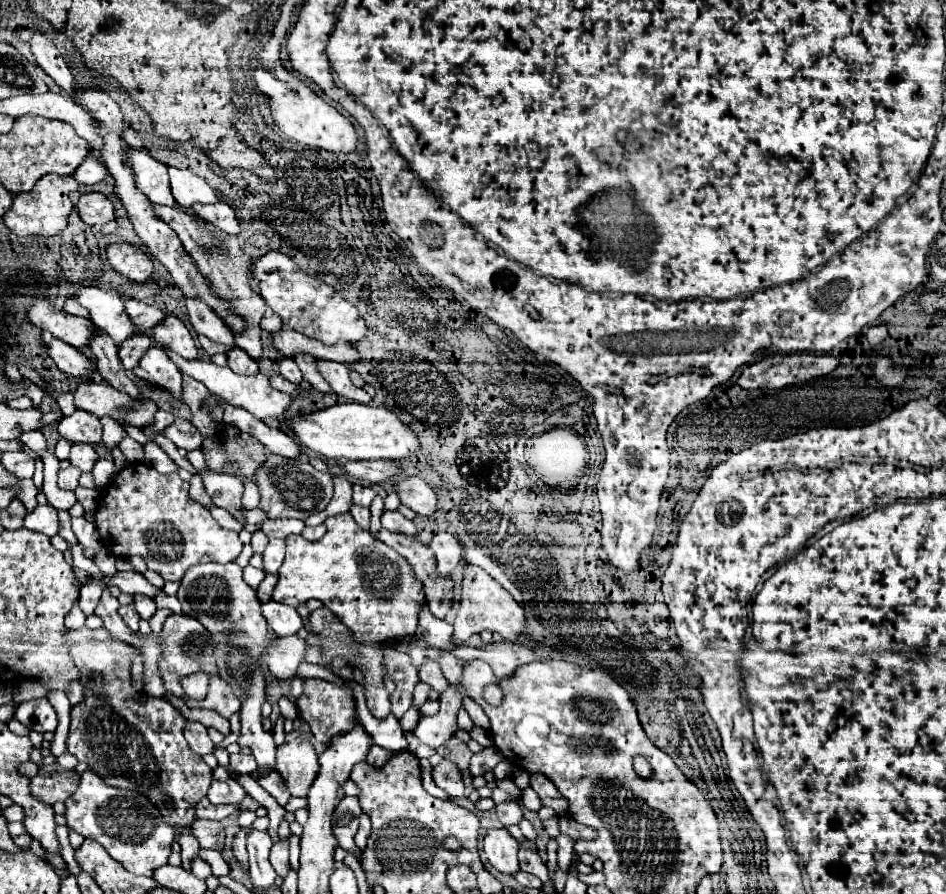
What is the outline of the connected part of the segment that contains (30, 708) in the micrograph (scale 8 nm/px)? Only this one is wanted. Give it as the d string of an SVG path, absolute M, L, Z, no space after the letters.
M32 699L24 701L16 707L14 717L28 729L44 733L44 731L54 731L58 725L56 711L50 705L48 699Z

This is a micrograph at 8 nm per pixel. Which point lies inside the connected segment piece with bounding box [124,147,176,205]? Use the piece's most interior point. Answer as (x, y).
(151, 176)

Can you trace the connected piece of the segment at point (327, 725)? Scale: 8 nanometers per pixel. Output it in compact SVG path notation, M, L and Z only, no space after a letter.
M306 679L304 695L296 699L296 705L320 743L328 743L334 733L350 729L356 721L352 691L322 679Z

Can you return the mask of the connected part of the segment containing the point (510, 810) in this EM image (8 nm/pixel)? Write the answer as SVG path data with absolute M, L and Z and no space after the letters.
M504 801L498 803L496 807L496 815L502 821L502 825L510 825L510 823L518 823L522 819L522 809L516 801Z

